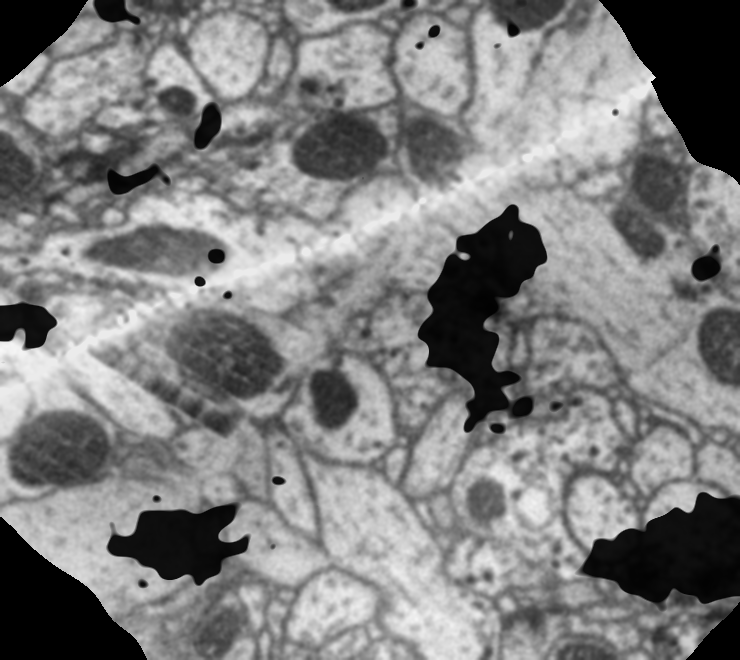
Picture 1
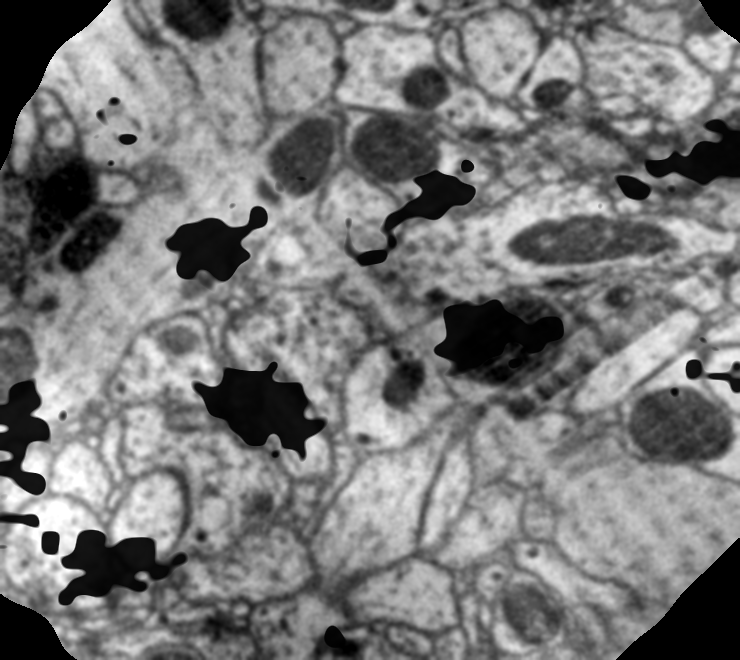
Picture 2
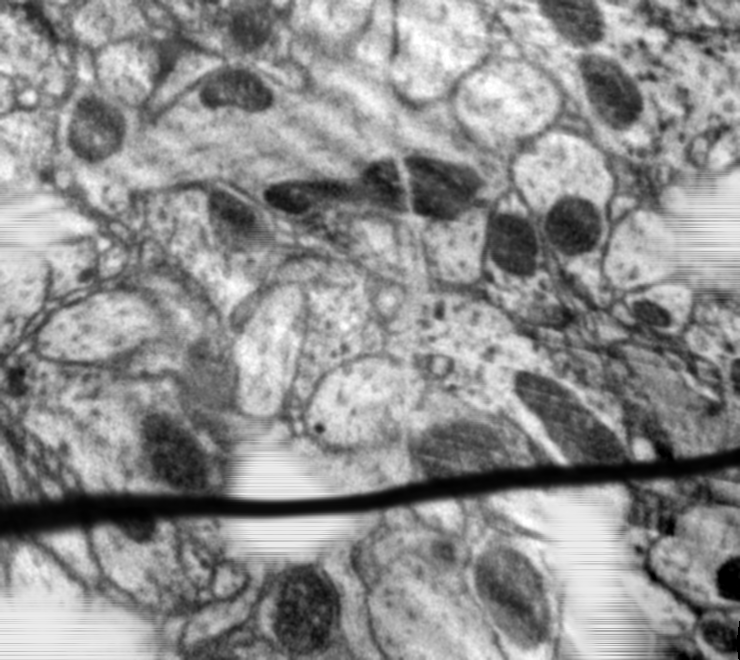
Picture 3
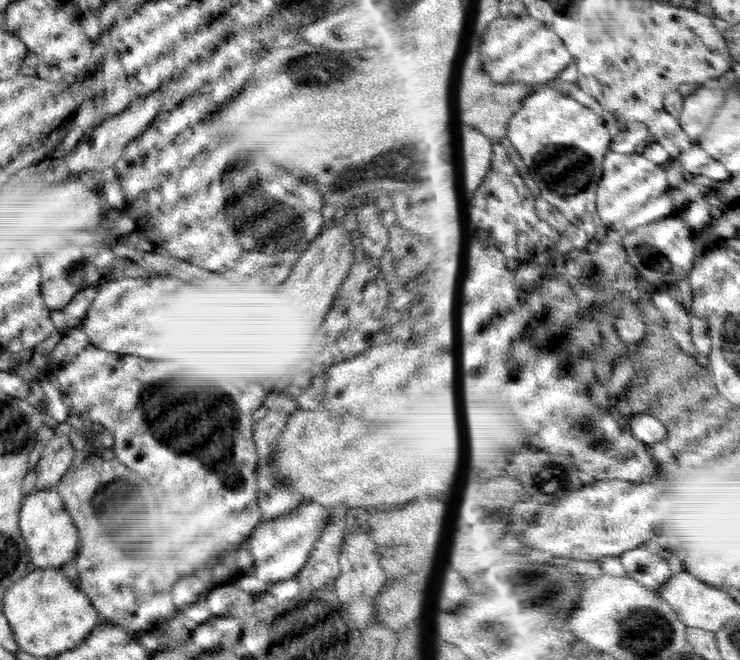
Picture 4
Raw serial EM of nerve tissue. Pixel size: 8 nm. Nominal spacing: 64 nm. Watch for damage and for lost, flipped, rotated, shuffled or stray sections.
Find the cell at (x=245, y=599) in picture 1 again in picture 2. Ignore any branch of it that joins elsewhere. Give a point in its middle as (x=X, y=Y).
(x=489, y=580)

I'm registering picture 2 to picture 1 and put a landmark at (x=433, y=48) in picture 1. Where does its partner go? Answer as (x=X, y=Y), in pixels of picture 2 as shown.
(x=297, y=57)

